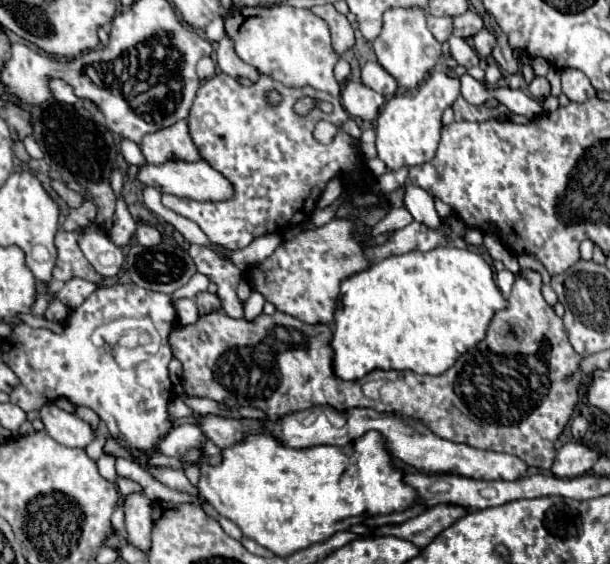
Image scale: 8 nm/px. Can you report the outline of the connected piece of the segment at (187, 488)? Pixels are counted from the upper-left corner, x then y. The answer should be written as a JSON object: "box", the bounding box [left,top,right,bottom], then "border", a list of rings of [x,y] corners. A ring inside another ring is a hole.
{"box":[147,468,199,496],"border":[[[147,468],[159,482],[167,484],[169,488],[175,488],[179,492],[189,492],[193,496],[199,496],[197,488],[193,488],[187,480],[187,476],[181,470],[171,470],[171,468]]]}

